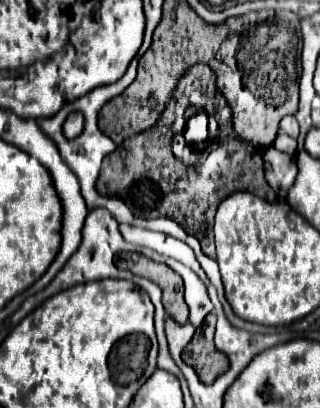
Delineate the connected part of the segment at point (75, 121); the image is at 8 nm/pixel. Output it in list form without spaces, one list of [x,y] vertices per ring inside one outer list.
[[[72,113],[72,117],[68,117],[64,123],[64,137],[76,139],[82,133],[82,127],[84,127],[84,117],[80,117],[80,113]]]

